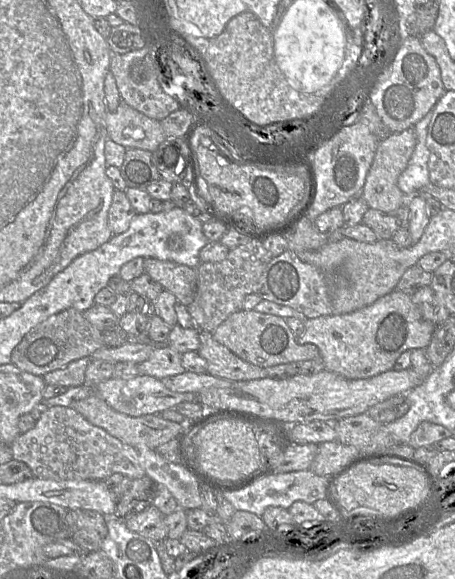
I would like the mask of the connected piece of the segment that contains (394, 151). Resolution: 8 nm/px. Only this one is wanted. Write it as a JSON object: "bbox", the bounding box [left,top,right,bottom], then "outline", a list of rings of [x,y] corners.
{"bbox":[361,128,416,214],"outline":[[[413,128],[398,133],[391,133],[377,147],[371,167],[368,171],[361,196],[369,208],[377,209],[387,214],[395,214],[402,205],[407,204],[407,196],[398,187],[398,177],[405,170],[416,145]]]}

